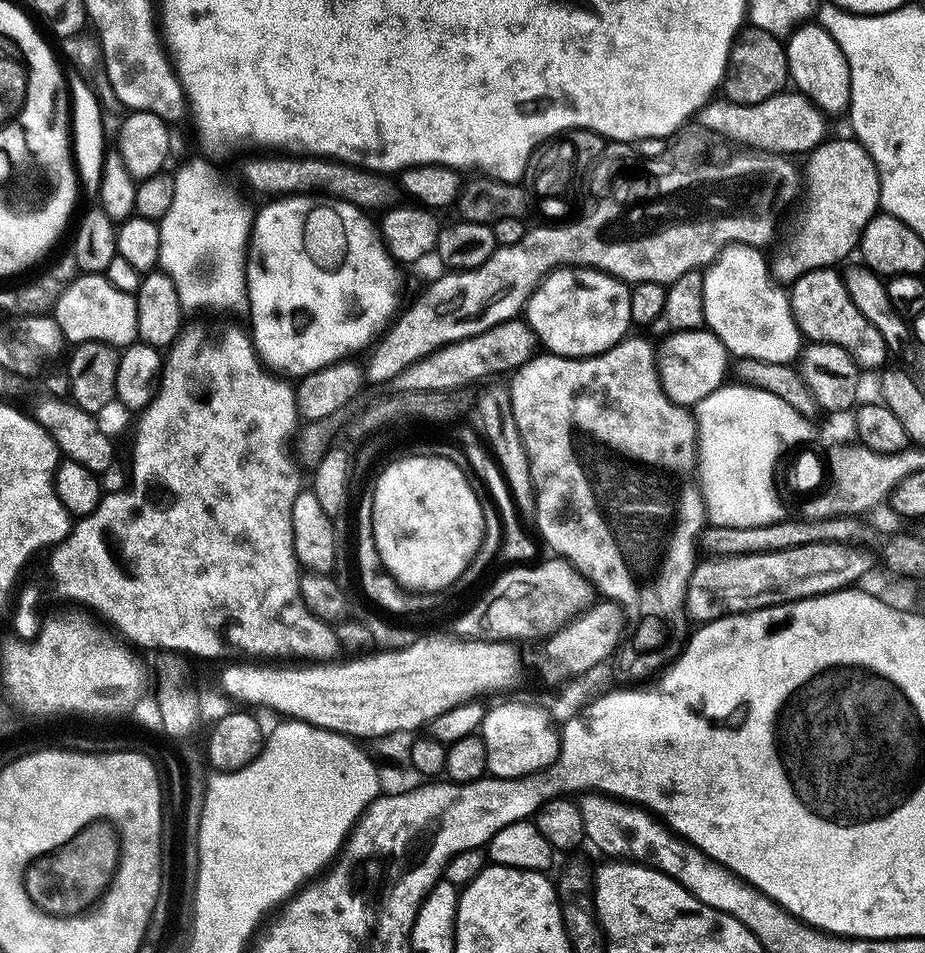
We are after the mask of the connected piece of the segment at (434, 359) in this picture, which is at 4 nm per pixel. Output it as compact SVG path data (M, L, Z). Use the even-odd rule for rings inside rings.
M523 319L507 320L490 326L482 334L474 334L465 340L442 346L420 360L406 366L390 382L393 392L398 391L442 391L457 390L462 384L472 384L483 376L496 378L499 372L511 374L537 355L538 341L532 327Z

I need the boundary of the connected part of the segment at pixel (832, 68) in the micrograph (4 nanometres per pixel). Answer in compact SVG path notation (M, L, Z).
M805 22L787 37L788 75L795 91L808 97L821 112L847 113L850 98L850 66L846 54L838 50L838 42L826 34L826 30L816 22Z

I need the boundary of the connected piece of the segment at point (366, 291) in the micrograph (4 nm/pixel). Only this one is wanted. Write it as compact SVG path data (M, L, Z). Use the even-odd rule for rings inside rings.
M313 194L272 198L267 203L255 213L248 242L250 335L265 368L284 378L301 378L347 361L351 352L367 349L387 329L401 307L402 268L388 253L373 217L350 202Z

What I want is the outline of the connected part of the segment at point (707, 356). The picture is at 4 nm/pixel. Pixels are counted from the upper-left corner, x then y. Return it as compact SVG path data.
M697 330L668 332L665 337L654 352L656 369L662 390L675 404L695 406L721 388L730 372L730 353L717 336L707 330Z

